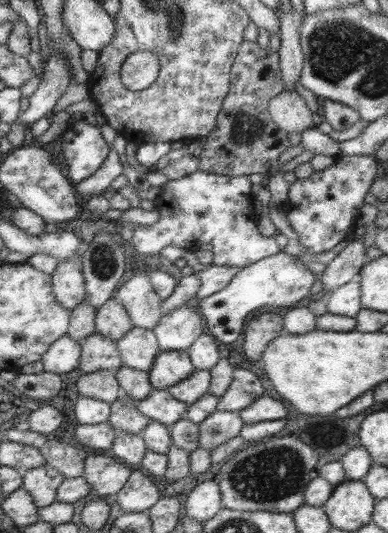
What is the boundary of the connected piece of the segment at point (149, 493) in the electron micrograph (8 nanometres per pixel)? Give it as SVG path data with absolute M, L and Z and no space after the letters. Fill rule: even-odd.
M132 468L127 482L116 492L117 504L124 512L145 512L159 500L159 490L140 468Z

